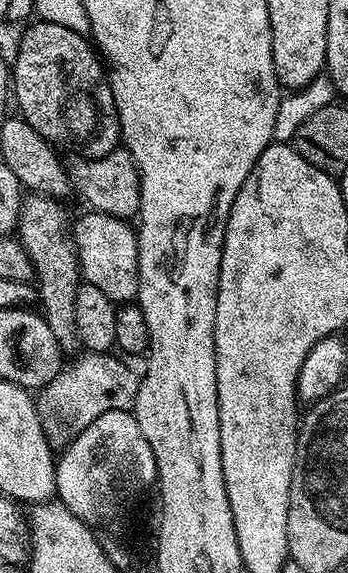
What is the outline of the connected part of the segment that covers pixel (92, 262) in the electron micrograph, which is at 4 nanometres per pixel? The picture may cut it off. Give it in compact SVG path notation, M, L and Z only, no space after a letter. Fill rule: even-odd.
M87 211L73 225L73 240L79 255L79 272L86 284L105 291L116 303L131 303L139 296L136 230L128 222L94 211ZM131 228L131 229L130 229Z

